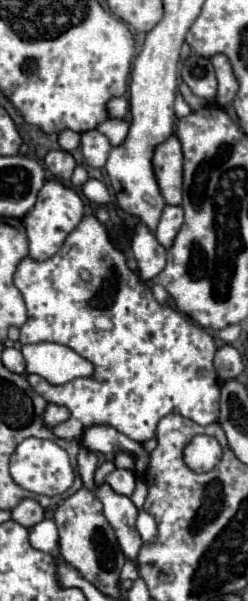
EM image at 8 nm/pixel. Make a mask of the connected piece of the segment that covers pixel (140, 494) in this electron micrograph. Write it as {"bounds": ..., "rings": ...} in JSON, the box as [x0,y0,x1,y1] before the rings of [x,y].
{"bounds":[130,479,148,509],"rings":[[[140,479],[140,481],[136,483],[136,491],[134,491],[134,495],[130,497],[138,509],[142,509],[144,499],[146,499],[146,493],[148,493],[148,487],[146,487],[146,483]]]}

